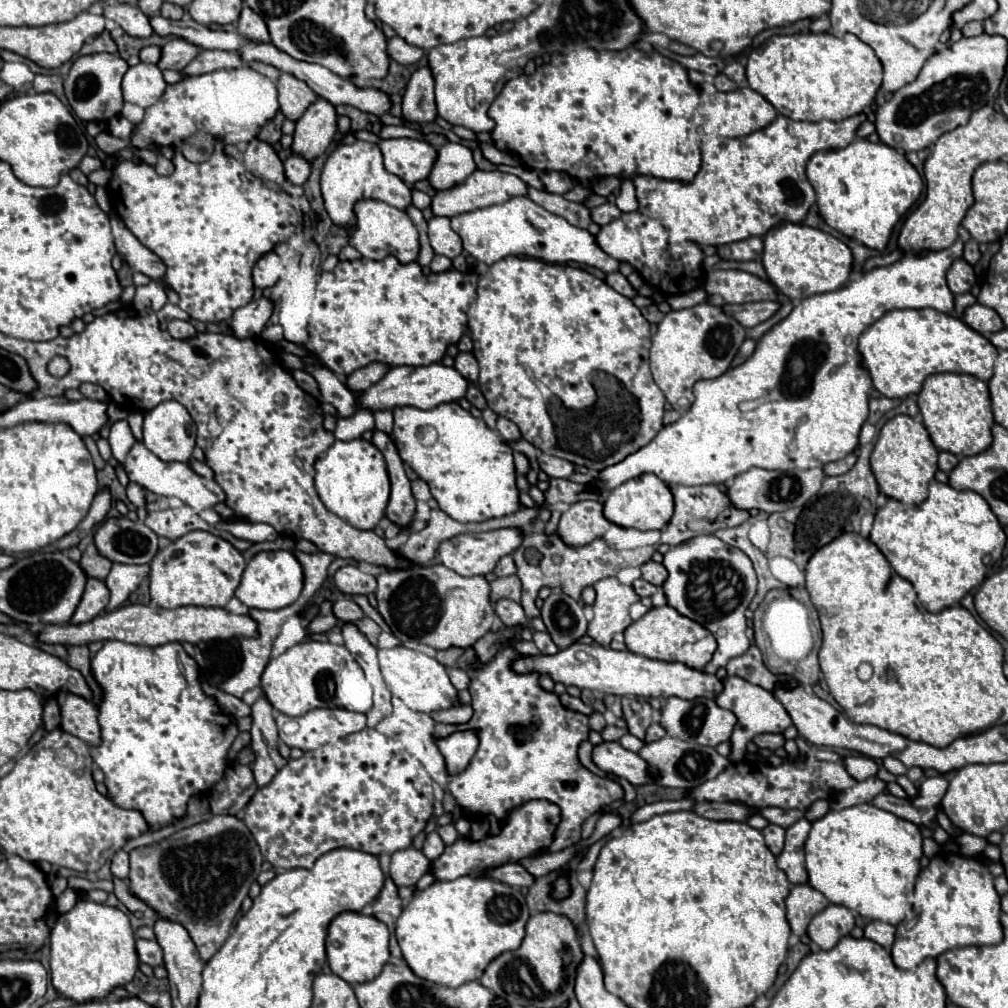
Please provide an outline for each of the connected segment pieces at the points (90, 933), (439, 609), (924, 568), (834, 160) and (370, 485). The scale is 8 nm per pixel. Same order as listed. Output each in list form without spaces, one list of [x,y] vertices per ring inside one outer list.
[[[80,898],[76,906],[58,916],[50,934],[50,980],[56,992],[78,1004],[106,998],[114,988],[128,984],[138,970],[134,932],[124,912]]]
[[[444,564],[412,570],[382,570],[378,574],[378,612],[402,642],[428,644],[436,650],[450,646],[468,648],[494,624],[490,584],[484,576],[458,576]]]
[[[932,480],[930,496],[918,506],[890,498],[874,516],[870,542],[884,554],[894,572],[914,586],[922,606],[928,612],[940,612],[956,606],[972,588],[982,584],[986,576],[984,558],[1000,558],[1006,534],[980,494],[954,490]]]
[[[856,138],[850,146],[842,148],[842,150],[824,150],[824,152],[816,152],[806,166],[806,174],[808,180],[816,192],[816,204],[818,204],[818,212],[824,218],[824,222],[828,226],[832,226],[834,230],[842,232],[848,238],[858,240],[860,244],[872,248],[872,250],[884,250],[894,226],[898,224],[898,220],[912,208],[912,204],[920,198],[922,194],[922,178],[916,172],[916,168],[906,160],[904,154],[896,152],[894,148],[886,146],[886,144],[874,144],[862,138]]]
[[[362,438],[350,442],[336,440],[326,450],[326,454],[320,456],[316,462],[314,488],[322,504],[332,514],[346,520],[358,530],[374,530],[380,518],[384,516],[384,510],[388,506],[388,496],[390,496],[390,480],[388,480],[384,456],[374,444]]]

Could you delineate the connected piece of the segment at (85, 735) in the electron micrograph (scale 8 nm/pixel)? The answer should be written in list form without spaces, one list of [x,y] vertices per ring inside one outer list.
[[[66,692],[62,696],[62,730],[86,740],[94,746],[100,744],[100,726],[98,726],[98,710],[90,700],[82,700],[82,696],[74,696]]]

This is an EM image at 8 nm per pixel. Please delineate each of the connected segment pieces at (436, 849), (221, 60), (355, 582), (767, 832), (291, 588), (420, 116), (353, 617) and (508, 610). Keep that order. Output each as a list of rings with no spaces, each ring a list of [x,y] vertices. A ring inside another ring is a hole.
[[[430,832],[430,834],[426,836],[424,846],[422,846],[422,852],[424,852],[424,856],[426,856],[428,860],[434,860],[434,858],[438,858],[438,856],[444,852],[444,842],[442,842],[442,838],[438,836],[438,832]]]
[[[200,50],[198,56],[182,70],[184,76],[198,76],[222,68],[240,68],[244,66],[242,58],[236,52],[226,50]]]
[[[342,566],[334,574],[334,582],[348,596],[372,594],[376,590],[376,578],[370,576],[370,574],[366,574],[366,572],[362,572],[356,566]]]
[[[768,824],[764,830],[762,830],[762,836],[766,840],[766,846],[770,848],[770,852],[774,856],[778,856],[782,852],[782,846],[784,846],[784,828],[776,826],[776,824]]]
[[[274,550],[274,552],[258,552],[246,566],[242,574],[242,582],[236,590],[236,598],[246,604],[248,608],[262,608],[262,610],[278,610],[292,602],[302,592],[304,572],[292,552]]]
[[[418,68],[404,92],[402,98],[402,118],[406,122],[434,122],[438,116],[436,102],[434,102],[434,80],[430,74],[430,68]]]
[[[338,598],[334,602],[334,614],[342,620],[342,622],[358,622],[362,620],[364,612],[362,608],[352,600],[352,598]]]
[[[506,598],[498,600],[496,602],[496,614],[506,626],[524,626],[524,628],[528,628],[526,614],[524,614],[522,606],[514,600],[506,600]]]

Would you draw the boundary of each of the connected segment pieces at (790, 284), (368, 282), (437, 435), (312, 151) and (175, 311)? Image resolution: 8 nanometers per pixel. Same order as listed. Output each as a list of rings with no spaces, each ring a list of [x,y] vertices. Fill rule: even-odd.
[[[782,222],[764,236],[762,262],[766,268],[768,280],[784,296],[788,296],[790,300],[804,300],[814,294],[842,288],[850,278],[852,252],[842,240],[834,238],[832,234],[810,228],[806,224]]]
[[[394,256],[384,260],[360,258],[352,262],[338,262],[334,270],[320,274],[316,286],[312,304],[314,326],[310,330],[310,350],[340,378],[346,378],[370,362],[384,362],[390,366],[428,366],[432,362],[440,362],[446,354],[446,346],[456,344],[466,332],[466,312],[474,300],[476,274],[472,270],[446,270],[424,276],[418,262],[400,264]]]
[[[458,402],[432,410],[394,408],[394,440],[400,458],[430,486],[440,510],[458,522],[484,522],[520,508],[516,490],[514,450],[490,430],[482,418],[474,418]]]
[[[318,98],[304,112],[304,116],[296,122],[296,132],[292,136],[294,138],[292,152],[300,154],[308,162],[318,158],[320,154],[324,154],[338,130],[336,118],[338,116],[334,112],[334,106],[330,102]]]
[[[166,304],[162,310],[158,310],[156,312],[156,316],[158,316],[158,320],[164,324],[164,322],[170,322],[170,320],[174,320],[174,318],[182,318],[182,320],[188,320],[186,318],[186,312],[178,306],[178,304]]]

